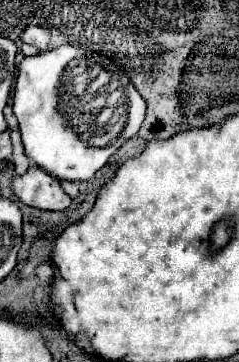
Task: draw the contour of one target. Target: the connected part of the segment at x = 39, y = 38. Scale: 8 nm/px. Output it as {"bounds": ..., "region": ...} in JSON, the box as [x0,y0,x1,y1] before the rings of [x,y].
{"bounds":[23,26,51,50],"region":[[[29,26],[25,32],[23,32],[23,42],[27,42],[27,44],[35,44],[39,50],[47,50],[47,44],[49,44],[49,40],[51,40],[51,36],[49,36],[49,32],[45,30],[45,28],[41,28],[41,26]]]}

